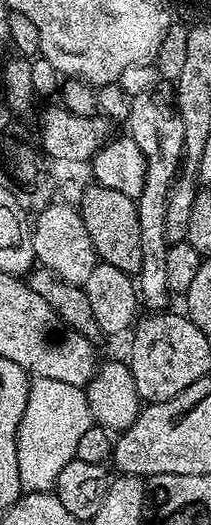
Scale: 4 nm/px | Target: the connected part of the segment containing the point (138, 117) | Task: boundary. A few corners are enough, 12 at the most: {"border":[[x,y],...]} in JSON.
{"border":[[173,94],[131,98],[127,136],[144,156],[138,297],[169,308],[166,203],[182,151]]}

